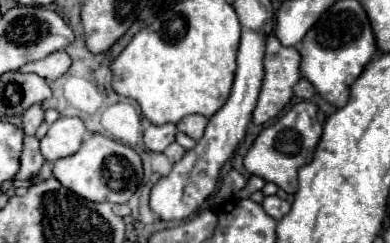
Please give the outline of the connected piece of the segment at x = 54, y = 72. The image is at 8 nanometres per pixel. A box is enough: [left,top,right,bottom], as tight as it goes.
[19,51,71,81]

